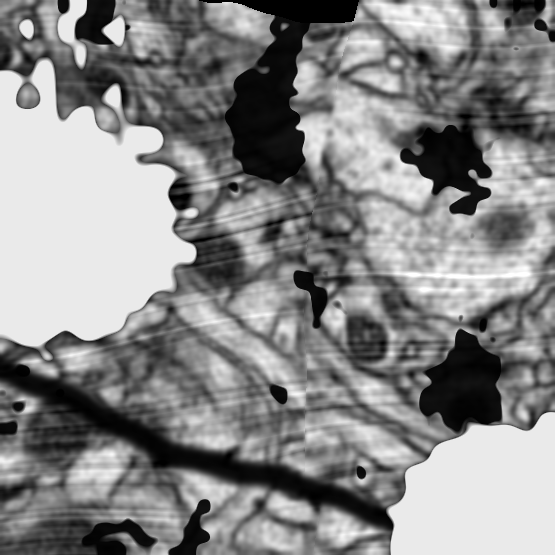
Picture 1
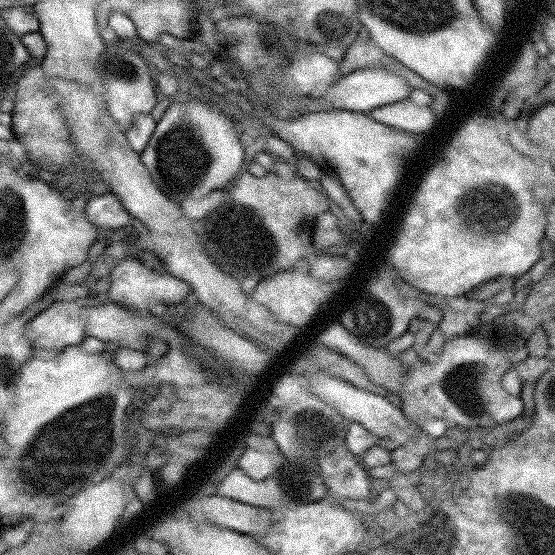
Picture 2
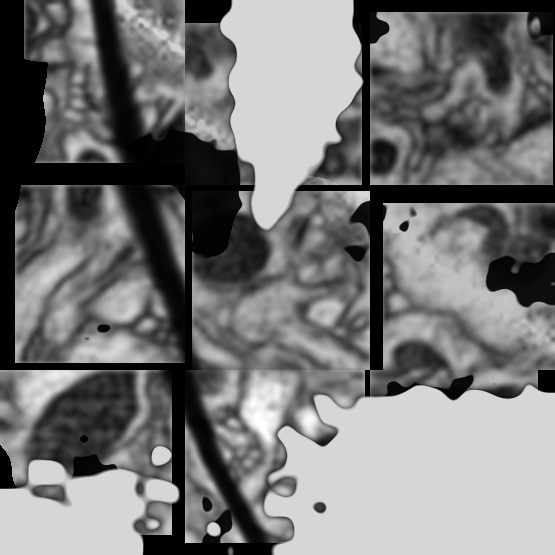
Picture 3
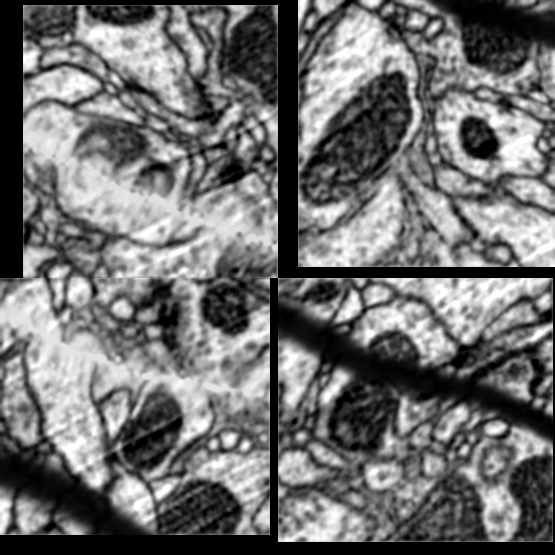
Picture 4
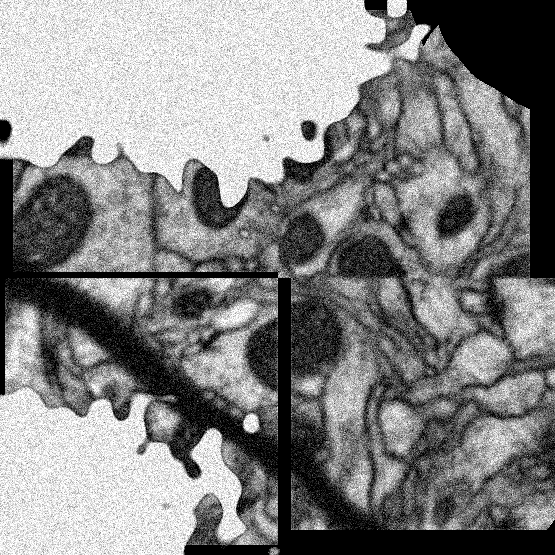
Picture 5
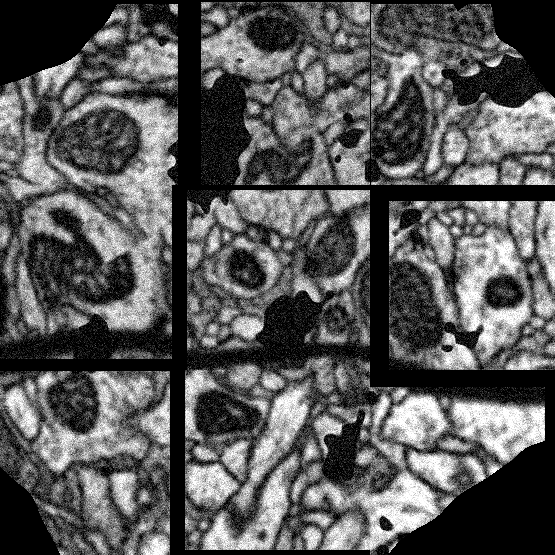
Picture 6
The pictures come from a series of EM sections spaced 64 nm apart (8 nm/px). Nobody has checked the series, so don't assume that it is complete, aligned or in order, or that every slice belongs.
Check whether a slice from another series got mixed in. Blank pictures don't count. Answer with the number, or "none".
none

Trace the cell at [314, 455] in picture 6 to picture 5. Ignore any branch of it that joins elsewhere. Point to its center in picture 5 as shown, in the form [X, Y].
[376, 448]

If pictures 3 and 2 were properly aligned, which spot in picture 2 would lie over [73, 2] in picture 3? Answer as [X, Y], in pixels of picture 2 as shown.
[46, 36]

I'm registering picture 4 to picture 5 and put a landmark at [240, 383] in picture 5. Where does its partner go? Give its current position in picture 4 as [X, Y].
[221, 470]

